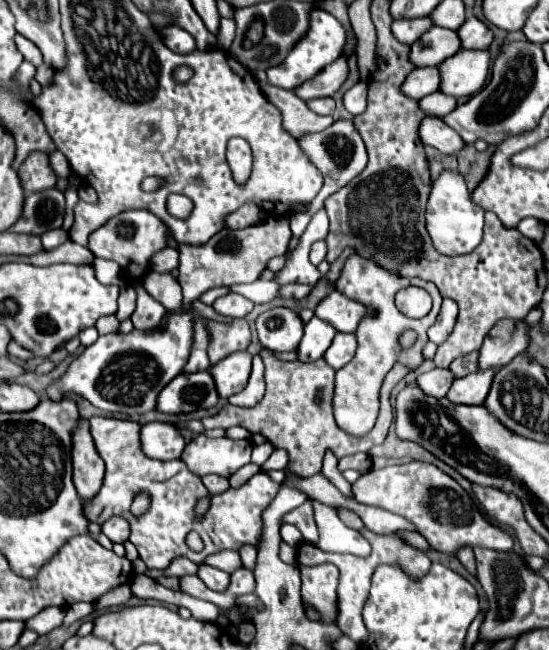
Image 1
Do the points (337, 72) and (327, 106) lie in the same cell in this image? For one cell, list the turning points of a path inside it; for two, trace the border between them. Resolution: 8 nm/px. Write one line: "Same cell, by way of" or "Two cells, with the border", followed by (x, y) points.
Two cells, with the border (307, 103), (309, 100), (312, 99), (333, 97)

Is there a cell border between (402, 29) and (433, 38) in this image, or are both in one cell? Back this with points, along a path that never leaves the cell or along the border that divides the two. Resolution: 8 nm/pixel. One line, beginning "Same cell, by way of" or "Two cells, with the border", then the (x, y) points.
Two cells, with the border (410, 47), (411, 44), (413, 44), (413, 42), (416, 42), (425, 32), (427, 32), (427, 30), (429, 30), (429, 28), (432, 28), (434, 25)

